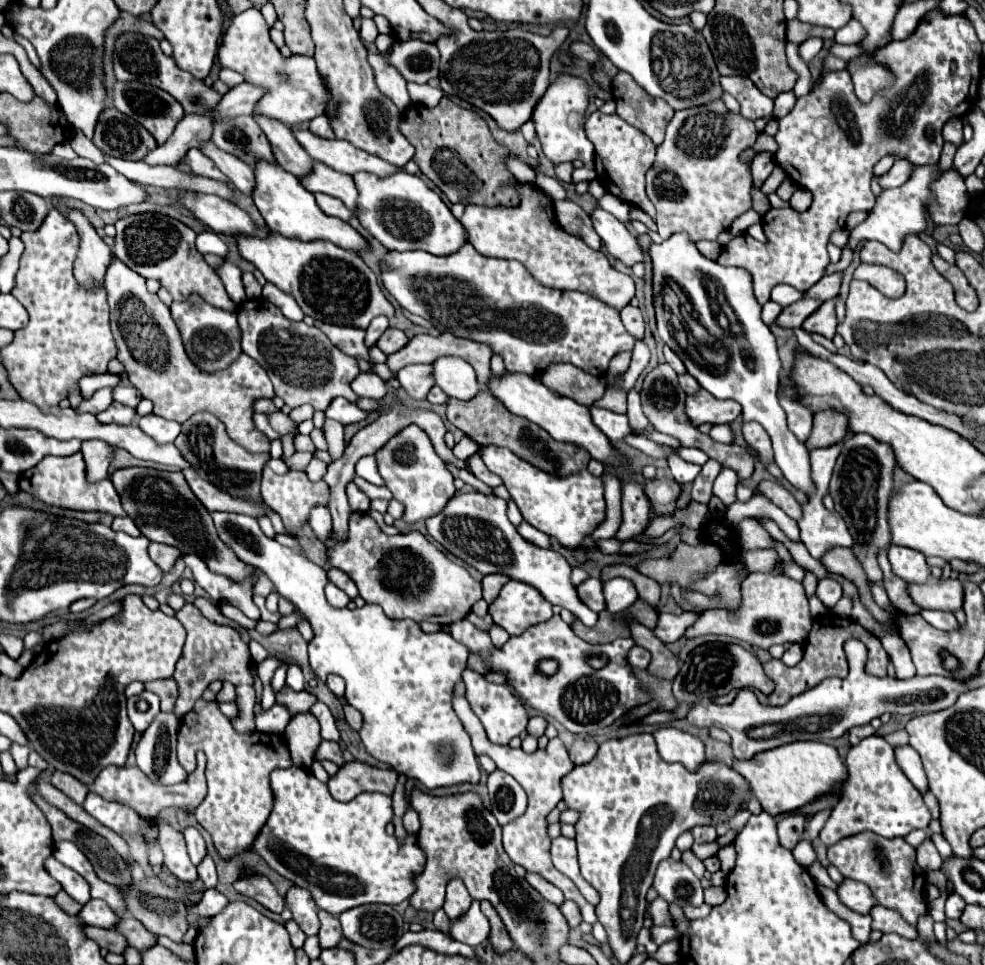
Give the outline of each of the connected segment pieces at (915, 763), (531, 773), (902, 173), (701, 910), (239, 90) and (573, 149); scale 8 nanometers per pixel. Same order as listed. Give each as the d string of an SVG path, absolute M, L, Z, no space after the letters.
M902 746L902 748L894 748L896 750L896 762L902 768L902 772L910 778L910 782L914 784L914 788L922 794L928 792L928 780L920 762L918 752L912 746Z
M454 696L454 698L452 698L452 706L454 706L458 718L464 722L464 728L466 728L468 734L472 736L472 744L474 744L476 754L488 754L488 756L494 760L496 768L502 770L502 772L506 772L506 774L510 774L510 776L514 776L514 780L516 780L516 782L526 790L526 794L528 794L528 808L526 808L526 812L524 812L520 818L508 822L508 824L502 828L502 842L504 842L506 854L512 858L514 864L526 868L528 872L540 874L542 878L546 878L548 882L552 882L556 888L560 888L560 890L564 892L564 898L566 898L566 900L574 900L574 902L578 904L584 922L594 924L594 922L596 922L594 906L584 900L584 896L578 892L578 888L574 886L574 882L572 882L570 878L566 878L562 872L558 872L558 870L554 868L552 860L550 860L550 836L548 836L548 832L546 832L546 828L548 828L546 816L548 816L548 814L556 808L556 804L564 798L564 796L562 796L562 786L560 786L560 782L562 782L564 774L568 774L568 770L572 770L572 766L574 766L572 760L568 758L566 746L562 744L560 738L550 740L544 750L536 750L534 754L526 754L521 748L514 749L510 746L496 746L496 744L488 742L482 723L476 714L472 712L472 708L468 706L468 700L466 700L464 696Z
M898 158L898 160L894 162L894 166L892 166L886 174L882 174L882 176L878 178L878 184L882 186L882 190L902 186L902 184L908 180L908 176L910 176L910 168L912 168L912 164L910 164L908 160Z
M702 904L702 906L684 906L682 912L684 912L684 918L686 920L696 920L696 918L704 918L708 916L712 910L712 906L708 904Z
M240 84L240 86L234 86L228 94L224 94L224 98L216 106L216 110L218 110L218 114L230 116L230 118L240 116L240 114L252 114L256 102L262 96L264 96L264 90L260 90L260 86Z
M560 76L554 84L548 86L546 94L538 102L532 120L536 124L536 134L542 144L542 152L554 166L560 162L574 162L574 160L582 160L586 166L594 166L594 146L584 132L584 112L588 108L588 98L590 90L582 78Z

